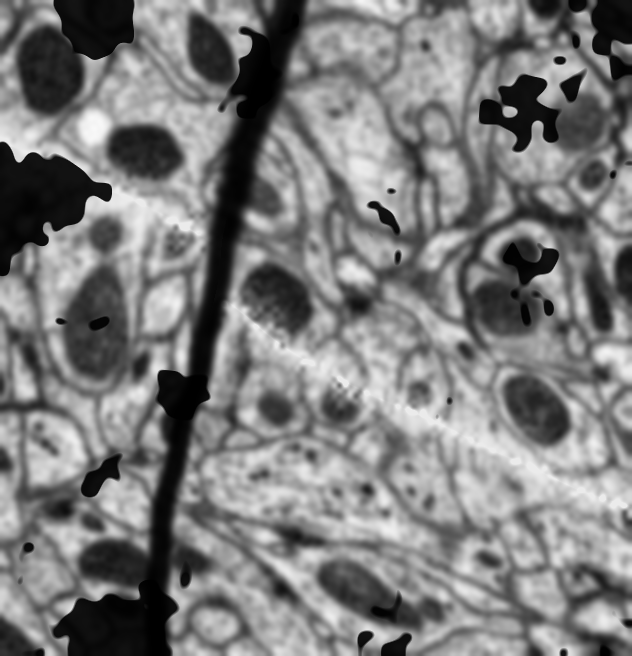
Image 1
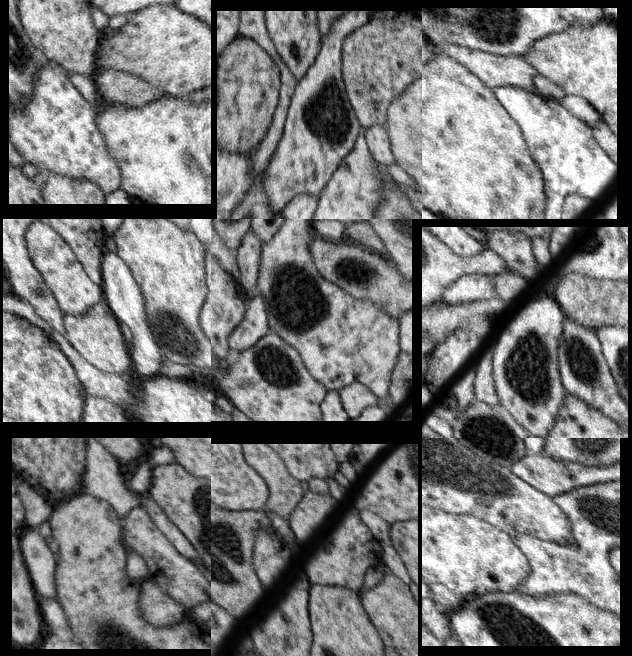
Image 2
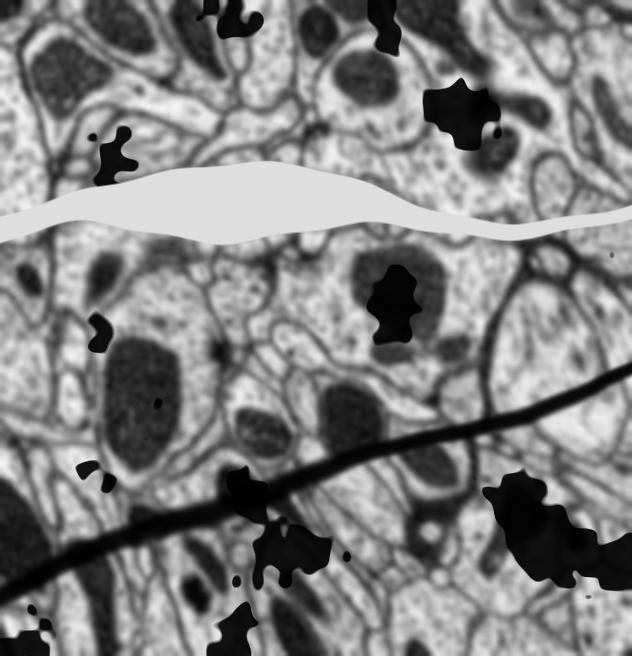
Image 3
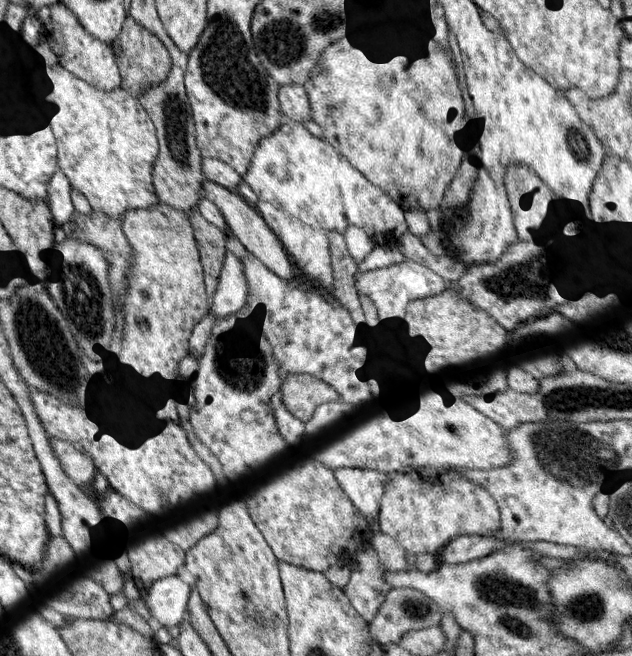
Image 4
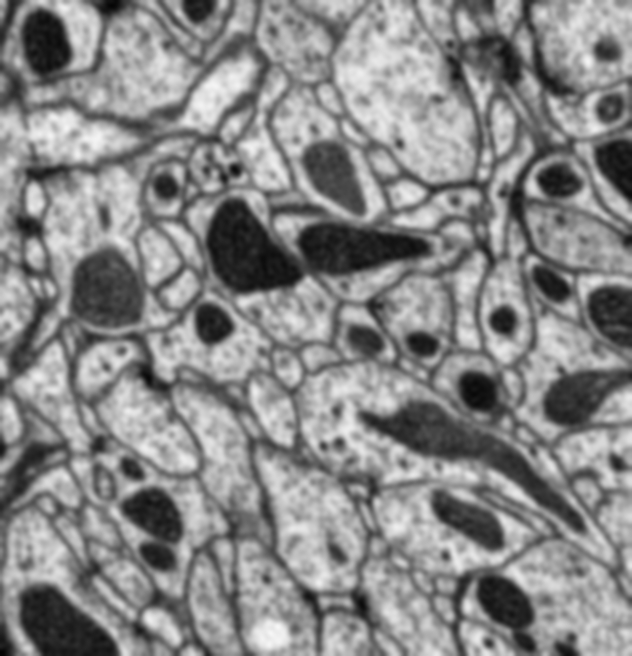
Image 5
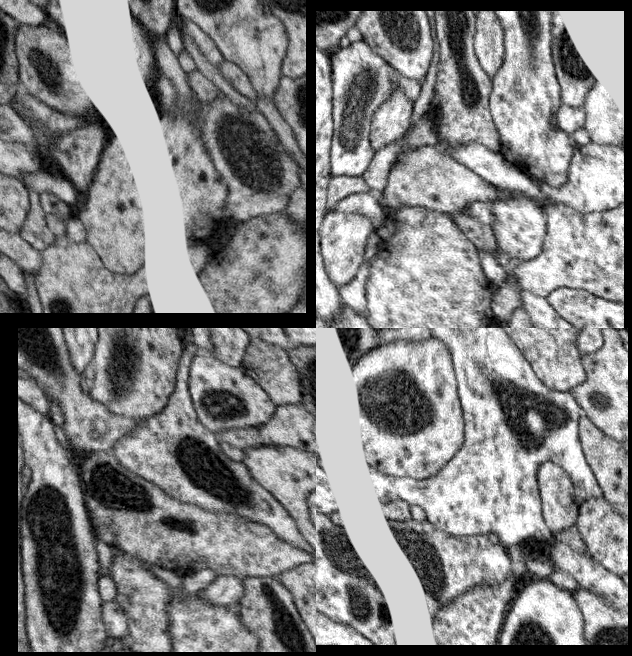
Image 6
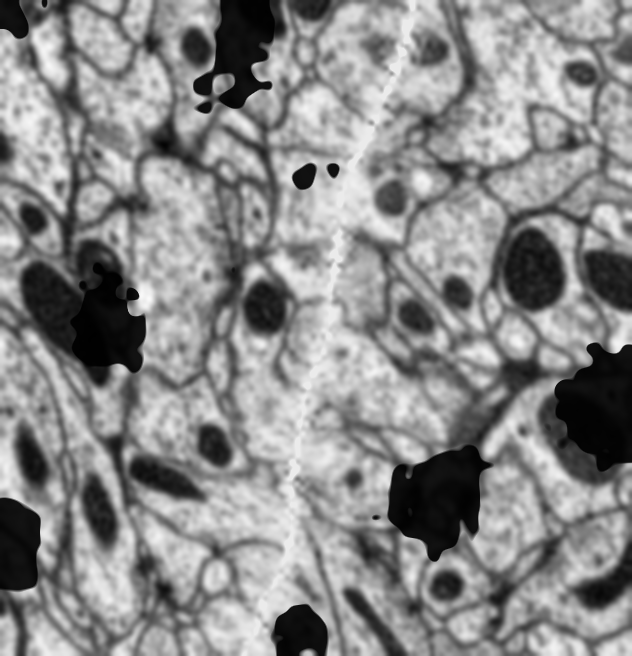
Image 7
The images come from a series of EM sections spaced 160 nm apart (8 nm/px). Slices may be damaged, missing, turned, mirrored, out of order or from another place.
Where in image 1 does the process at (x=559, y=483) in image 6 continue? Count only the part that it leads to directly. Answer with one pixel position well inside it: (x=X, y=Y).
(x=453, y=179)

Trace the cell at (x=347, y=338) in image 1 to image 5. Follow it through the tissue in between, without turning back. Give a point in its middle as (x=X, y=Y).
(x=464, y=281)

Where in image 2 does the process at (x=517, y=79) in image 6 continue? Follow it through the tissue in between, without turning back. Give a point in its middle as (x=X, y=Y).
(x=319, y=125)

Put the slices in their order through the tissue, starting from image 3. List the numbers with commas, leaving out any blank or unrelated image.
3, 6, 7, 4, 2, 5, 1

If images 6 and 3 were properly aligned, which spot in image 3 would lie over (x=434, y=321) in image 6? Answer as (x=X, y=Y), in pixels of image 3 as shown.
(x=161, y=343)

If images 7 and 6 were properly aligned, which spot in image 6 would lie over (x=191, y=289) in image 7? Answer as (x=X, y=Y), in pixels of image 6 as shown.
(x=441, y=314)

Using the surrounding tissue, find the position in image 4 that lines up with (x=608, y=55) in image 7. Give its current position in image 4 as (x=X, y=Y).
(x=591, y=116)

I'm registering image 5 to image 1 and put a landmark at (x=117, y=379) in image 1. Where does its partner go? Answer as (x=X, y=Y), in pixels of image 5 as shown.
(x=138, y=306)

